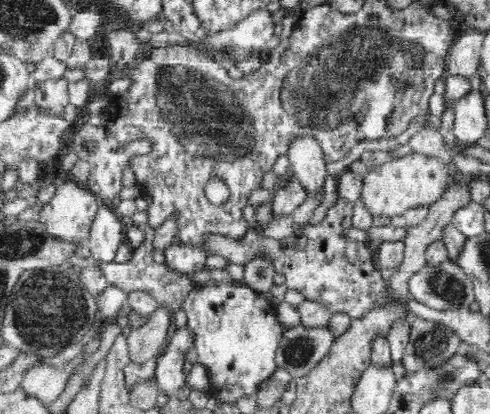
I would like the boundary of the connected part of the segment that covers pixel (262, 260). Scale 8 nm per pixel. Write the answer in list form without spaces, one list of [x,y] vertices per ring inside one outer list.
[[[266,253],[254,255],[244,266],[243,283],[252,287],[252,289],[267,293],[274,286],[274,261]]]

